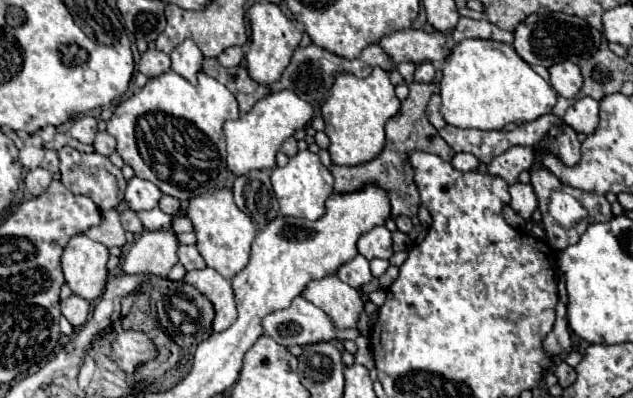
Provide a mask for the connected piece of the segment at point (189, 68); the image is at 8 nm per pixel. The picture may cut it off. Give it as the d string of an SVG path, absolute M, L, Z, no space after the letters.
M186 40L180 46L176 46L172 50L170 58L172 58L172 70L174 72L184 76L190 84L198 84L196 76L202 70L204 54L200 52L200 48L192 40Z

